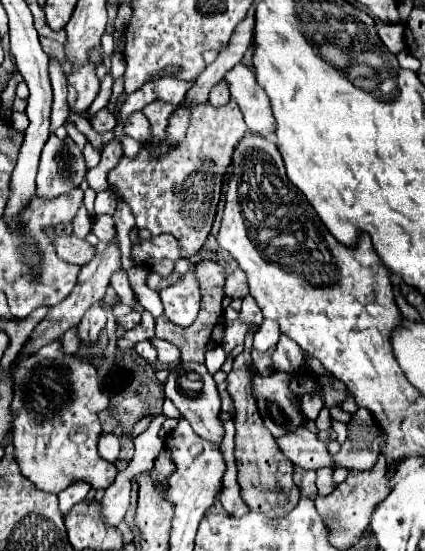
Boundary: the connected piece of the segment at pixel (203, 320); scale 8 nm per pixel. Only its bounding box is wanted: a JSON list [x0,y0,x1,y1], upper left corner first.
[155,260,225,362]

